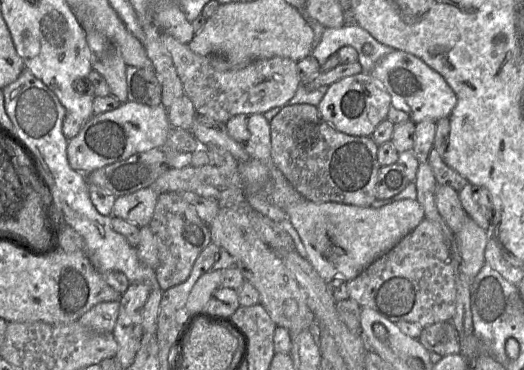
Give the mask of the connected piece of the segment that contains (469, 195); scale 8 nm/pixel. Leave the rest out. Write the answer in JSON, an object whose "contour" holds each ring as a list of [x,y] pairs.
{"contour":[[[469,183],[459,192],[459,199],[467,215],[478,226],[484,230],[492,226],[494,208],[487,189]]]}

